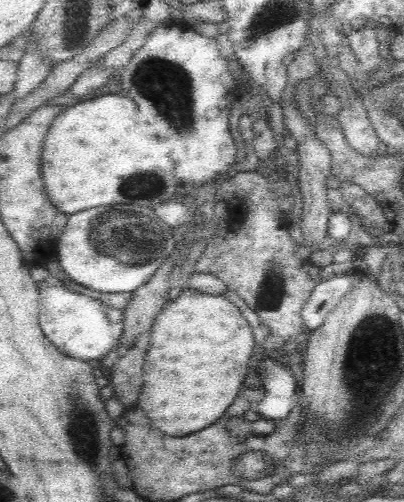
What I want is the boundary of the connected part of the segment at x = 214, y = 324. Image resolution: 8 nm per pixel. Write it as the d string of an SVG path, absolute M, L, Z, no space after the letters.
M183 289L179 297L168 301L163 306L163 311L155 319L149 353L143 369L143 387L139 395L139 407L147 413L151 423L161 429L168 436L188 436L190 433L199 432L207 425L215 423L231 401L237 397L243 379L249 369L249 359L253 355L260 339L260 333L253 337L251 325L241 313L239 307L223 295L209 295L199 293L197 289Z

